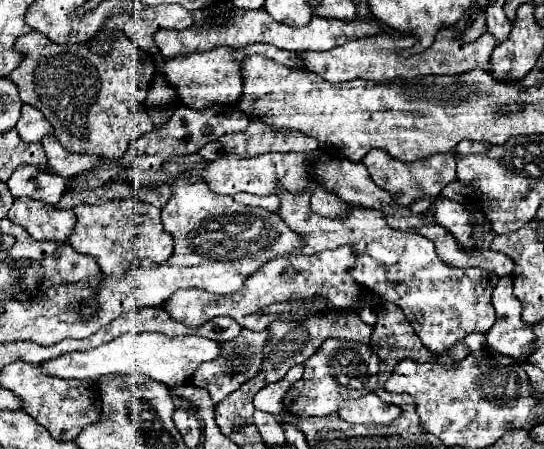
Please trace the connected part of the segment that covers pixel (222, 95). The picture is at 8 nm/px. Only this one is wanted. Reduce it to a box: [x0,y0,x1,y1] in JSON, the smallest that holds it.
[154,43,300,109]

